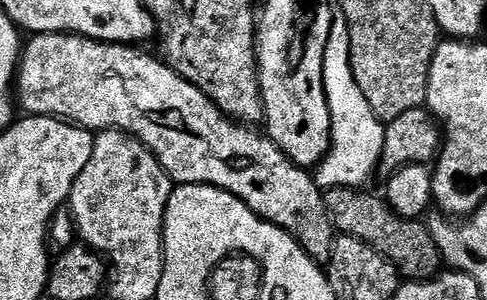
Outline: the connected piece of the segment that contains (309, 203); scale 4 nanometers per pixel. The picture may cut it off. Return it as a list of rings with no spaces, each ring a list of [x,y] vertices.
[[[52,33],[50,35],[32,34],[28,39],[31,40],[28,43],[26,40],[25,46],[22,48],[17,72],[17,103],[20,108],[21,106],[24,107],[24,112],[27,115],[49,115],[60,121],[86,127],[92,133],[110,131],[112,129],[116,131],[130,131],[131,134],[139,136],[139,140],[159,158],[159,164],[166,169],[168,175],[171,176],[176,184],[208,183],[211,187],[220,187],[222,191],[228,191],[229,194],[236,195],[247,208],[253,213],[260,215],[265,221],[269,221],[273,225],[277,225],[289,232],[301,245],[301,249],[305,249],[305,253],[309,253],[309,257],[315,263],[325,265],[331,260],[331,250],[335,244],[337,232],[333,224],[331,224],[329,213],[325,209],[323,191],[319,184],[315,182],[314,174],[306,167],[298,167],[272,141],[270,135],[246,123],[236,123],[208,95],[203,93],[197,85],[193,85],[185,77],[178,75],[173,68],[168,67],[163,62],[162,58],[156,57],[154,54],[152,54],[153,56],[146,55],[145,52],[139,51],[143,49],[140,49],[138,46],[124,45],[121,43],[100,43],[98,39],[87,39],[83,35],[72,35],[70,33]]]

